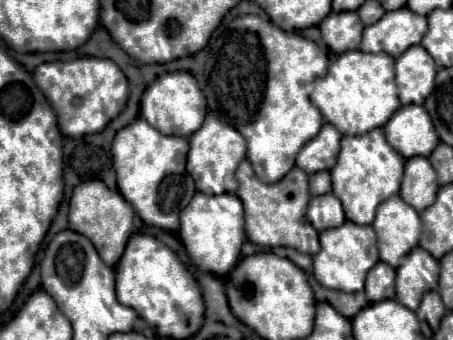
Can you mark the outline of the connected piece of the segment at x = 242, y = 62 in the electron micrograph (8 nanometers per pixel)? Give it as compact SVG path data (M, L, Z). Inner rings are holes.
M239 16L229 24L229 38L217 50L205 66L205 98L209 110L225 124L239 130L247 140L247 160L251 162L261 182L279 182L293 166L301 146L317 134L323 126L321 112L309 100L311 82L325 74L327 56L319 52L313 40L307 40L295 32L285 32L269 20L259 16Z

